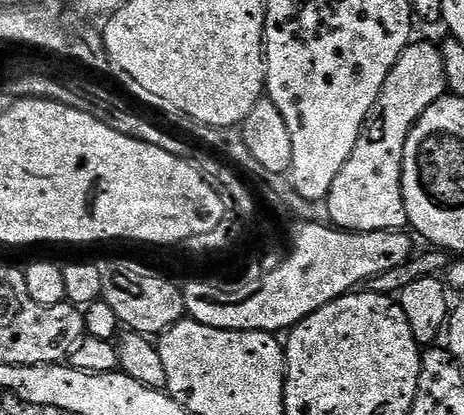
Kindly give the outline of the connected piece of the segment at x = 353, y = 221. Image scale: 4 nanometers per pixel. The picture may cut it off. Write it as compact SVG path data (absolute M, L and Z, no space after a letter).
M418 40L409 43L398 62L394 62L366 118L358 142L350 158L346 158L346 166L338 170L338 178L334 178L334 186L330 186L328 191L327 219L343 231L394 232L409 227L402 194L406 138L420 115L448 92L443 51L428 40Z

